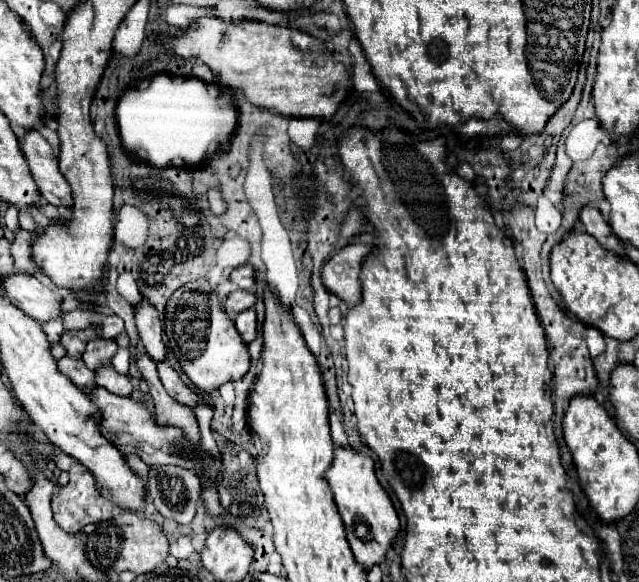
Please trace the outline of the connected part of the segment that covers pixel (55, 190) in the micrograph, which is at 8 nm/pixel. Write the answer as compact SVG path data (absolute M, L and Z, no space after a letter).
M24 130L18 142L42 198L54 206L72 206L70 186L58 172L56 154L42 134L38 130Z

